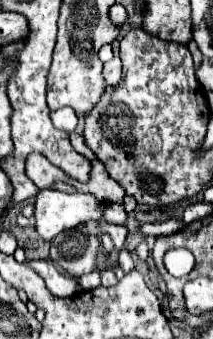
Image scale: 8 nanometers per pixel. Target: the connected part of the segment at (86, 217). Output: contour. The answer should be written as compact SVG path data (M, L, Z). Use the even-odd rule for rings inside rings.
M42 189L36 195L34 219L36 231L44 241L52 241L60 231L102 219L104 203L88 193L62 193Z

